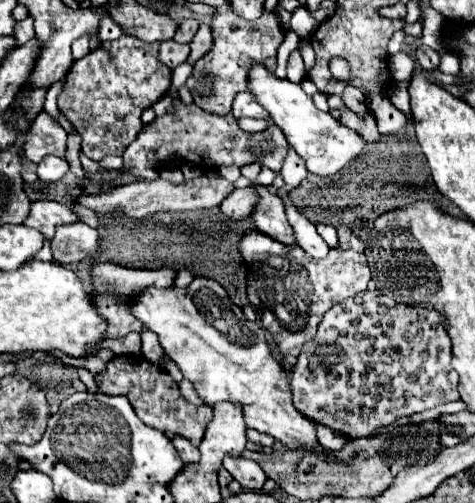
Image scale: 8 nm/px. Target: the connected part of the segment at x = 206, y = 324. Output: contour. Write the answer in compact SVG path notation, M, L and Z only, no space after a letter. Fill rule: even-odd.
M195 277L189 287L179 289L173 287L169 291L165 289L149 289L143 291L131 305L133 315L153 333L157 333L165 355L181 369L183 377L189 379L203 397L207 405L215 405L221 401L231 401L239 403L243 407L243 417L245 425L251 429L257 429L259 433L269 433L273 439L287 443L291 449L297 447L315 447L317 445L317 435L315 435L315 425L309 421L305 415L301 415L293 403L291 403L291 391L289 391L289 379L287 371L279 365L279 361L271 355L267 341L265 341L265 329L255 323L247 321L243 311L229 299L227 291L209 277Z

